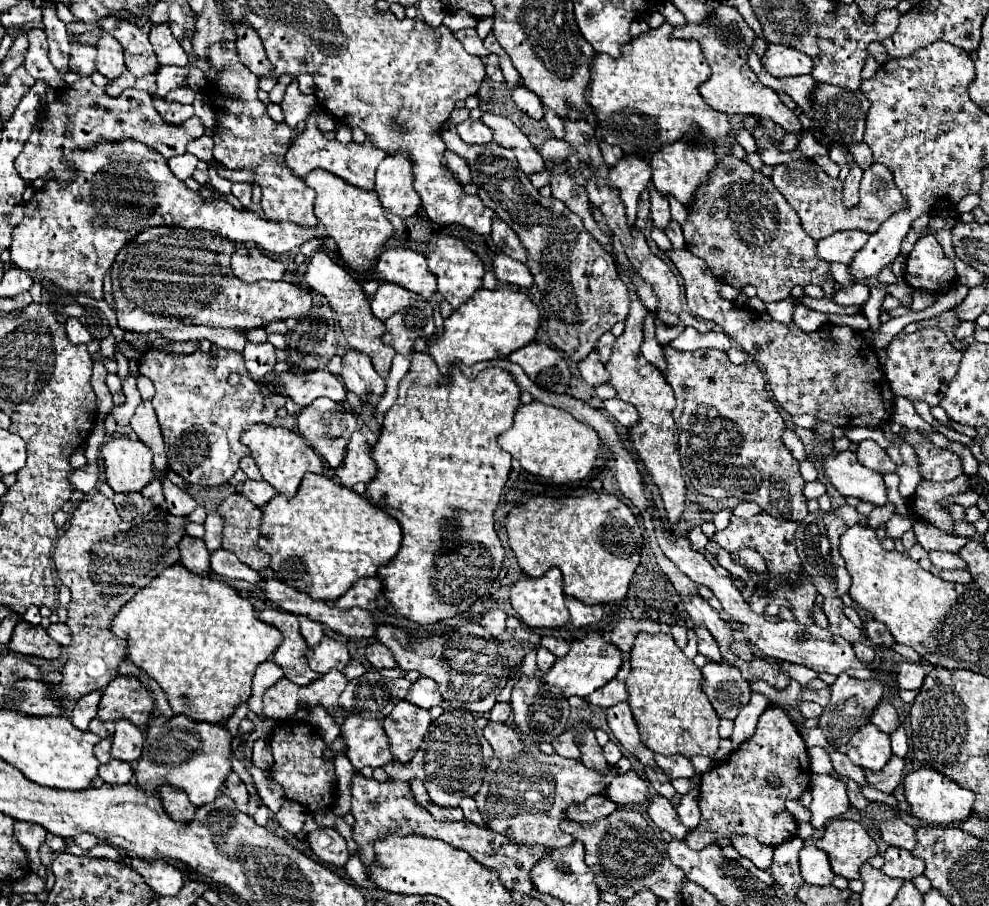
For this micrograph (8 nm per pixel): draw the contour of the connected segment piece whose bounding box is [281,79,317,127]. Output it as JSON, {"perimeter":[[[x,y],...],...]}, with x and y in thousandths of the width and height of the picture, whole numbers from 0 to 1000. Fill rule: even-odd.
{"perimeter":[[[296,87],[288,100],[288,109],[284,111],[284,118],[288,125],[288,136],[292,140],[298,140],[302,134],[308,134],[312,129],[312,125],[319,120],[319,116],[321,116],[319,105],[306,105],[302,100],[300,87]]]}

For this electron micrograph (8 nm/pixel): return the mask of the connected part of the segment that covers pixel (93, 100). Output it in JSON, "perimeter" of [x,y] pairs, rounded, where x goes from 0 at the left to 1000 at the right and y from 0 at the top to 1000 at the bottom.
{"perimeter":[[[80,85],[78,92],[70,94],[66,100],[58,103],[58,111],[54,116],[48,116],[43,127],[39,127],[31,151],[25,158],[25,164],[15,175],[15,187],[19,193],[27,200],[35,200],[39,195],[46,195],[50,187],[56,189],[56,198],[62,204],[67,204],[75,195],[74,184],[70,184],[64,175],[64,151],[66,145],[72,145],[76,162],[90,164],[98,160],[100,156],[122,156],[122,153],[137,153],[151,162],[155,162],[159,169],[163,169],[167,175],[173,175],[177,171],[185,171],[187,162],[193,153],[207,149],[207,138],[199,127],[185,134],[183,138],[169,138],[159,120],[155,118],[155,107],[149,100],[141,98],[126,98],[120,107],[108,107],[108,103],[98,96],[92,85]]]}

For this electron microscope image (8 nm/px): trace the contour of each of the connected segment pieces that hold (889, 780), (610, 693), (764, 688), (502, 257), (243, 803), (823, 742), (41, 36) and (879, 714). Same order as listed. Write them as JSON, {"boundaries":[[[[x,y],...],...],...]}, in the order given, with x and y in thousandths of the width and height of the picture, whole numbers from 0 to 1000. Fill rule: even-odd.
{"boundaries":[[[[901,836],[901,840],[887,853],[875,851],[877,864],[893,875],[903,875],[907,871],[907,866],[911,864],[911,853],[913,853],[913,844],[915,840],[911,836]]],[[[636,727],[630,730],[626,743],[616,752],[612,754],[610,758],[606,758],[602,765],[598,765],[594,769],[594,774],[602,776],[602,778],[608,778],[608,780],[620,780],[628,774],[634,774],[634,758],[632,758],[632,749],[638,741],[638,734],[636,734]]],[[[759,752],[759,760],[763,765],[771,765],[782,778],[788,778],[794,783],[804,783],[810,791],[810,802],[814,805],[814,791],[810,789],[810,774],[808,774],[808,765],[812,758],[806,752],[800,752],[796,760],[784,760],[782,756],[778,756],[774,752]]],[[[505,279],[498,284],[498,299],[509,315],[517,312],[527,319],[535,319],[539,315],[539,306],[533,292],[521,288],[519,284],[513,284],[511,279]]],[[[234,853],[225,866],[225,875],[230,880],[234,880],[240,886],[242,895],[250,895],[250,884],[252,884],[252,875],[248,871],[248,864],[242,860],[240,853]]],[[[828,802],[814,805],[814,807],[812,807],[812,816],[814,816],[816,825],[824,825],[824,822],[828,822],[828,825],[832,825],[832,827],[838,827],[838,825],[840,825],[840,820],[836,820],[836,816],[834,816],[832,805],[828,805]]],[[[29,32],[27,43],[29,43],[29,54],[27,54],[25,70],[23,70],[25,76],[29,78],[31,85],[46,87],[46,89],[50,89],[52,96],[60,96],[62,83],[58,81],[58,76],[52,72],[52,67],[48,63],[46,34],[43,32]]],[[[893,772],[893,774],[887,778],[887,783],[883,785],[881,798],[887,800],[893,809],[903,809],[903,807],[909,802],[911,796],[909,796],[907,783],[905,783],[897,772]]]]}

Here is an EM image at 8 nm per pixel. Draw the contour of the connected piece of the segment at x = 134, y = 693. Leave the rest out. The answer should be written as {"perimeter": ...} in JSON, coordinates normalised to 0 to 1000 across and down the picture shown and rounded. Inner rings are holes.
{"perimeter":[[[118,745],[104,763],[100,774],[100,794],[118,796],[122,791],[147,805],[155,785],[155,772],[139,747]]]}

